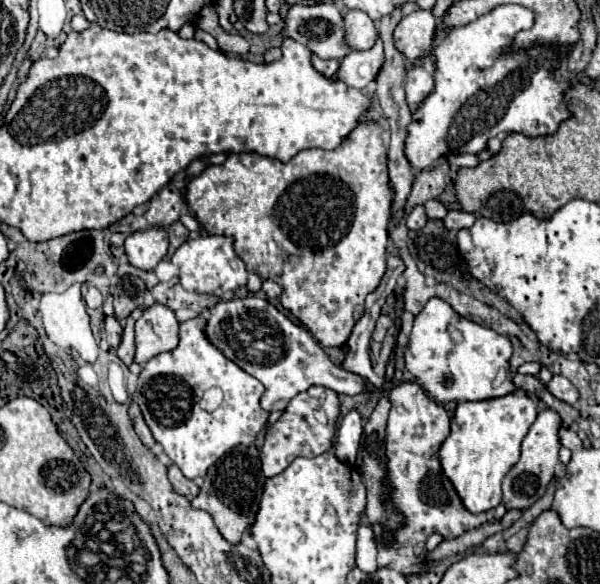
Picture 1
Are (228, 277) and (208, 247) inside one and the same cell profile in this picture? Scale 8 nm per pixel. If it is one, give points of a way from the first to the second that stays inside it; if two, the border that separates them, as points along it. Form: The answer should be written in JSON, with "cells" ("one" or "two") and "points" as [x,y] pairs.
{"cells":"one","points":[[214,260]]}

